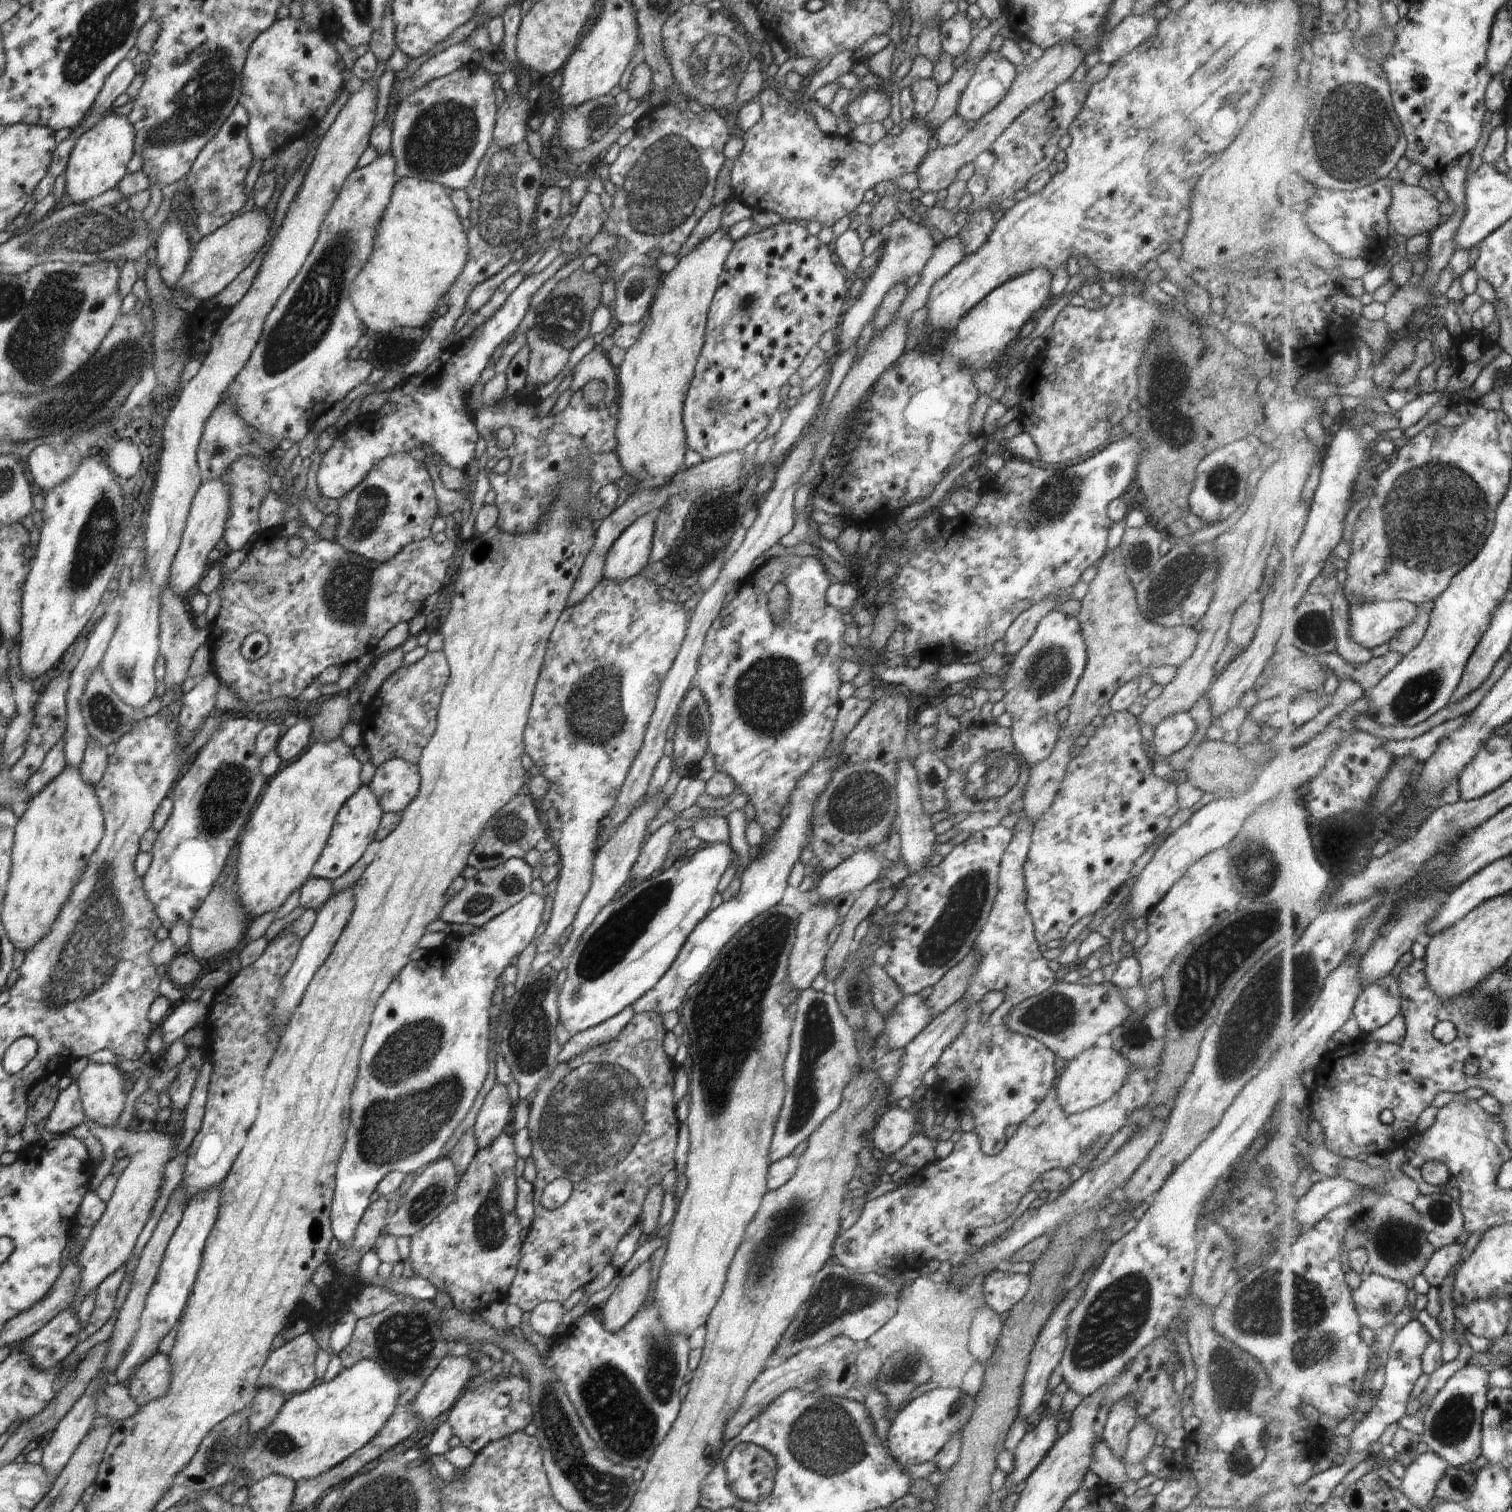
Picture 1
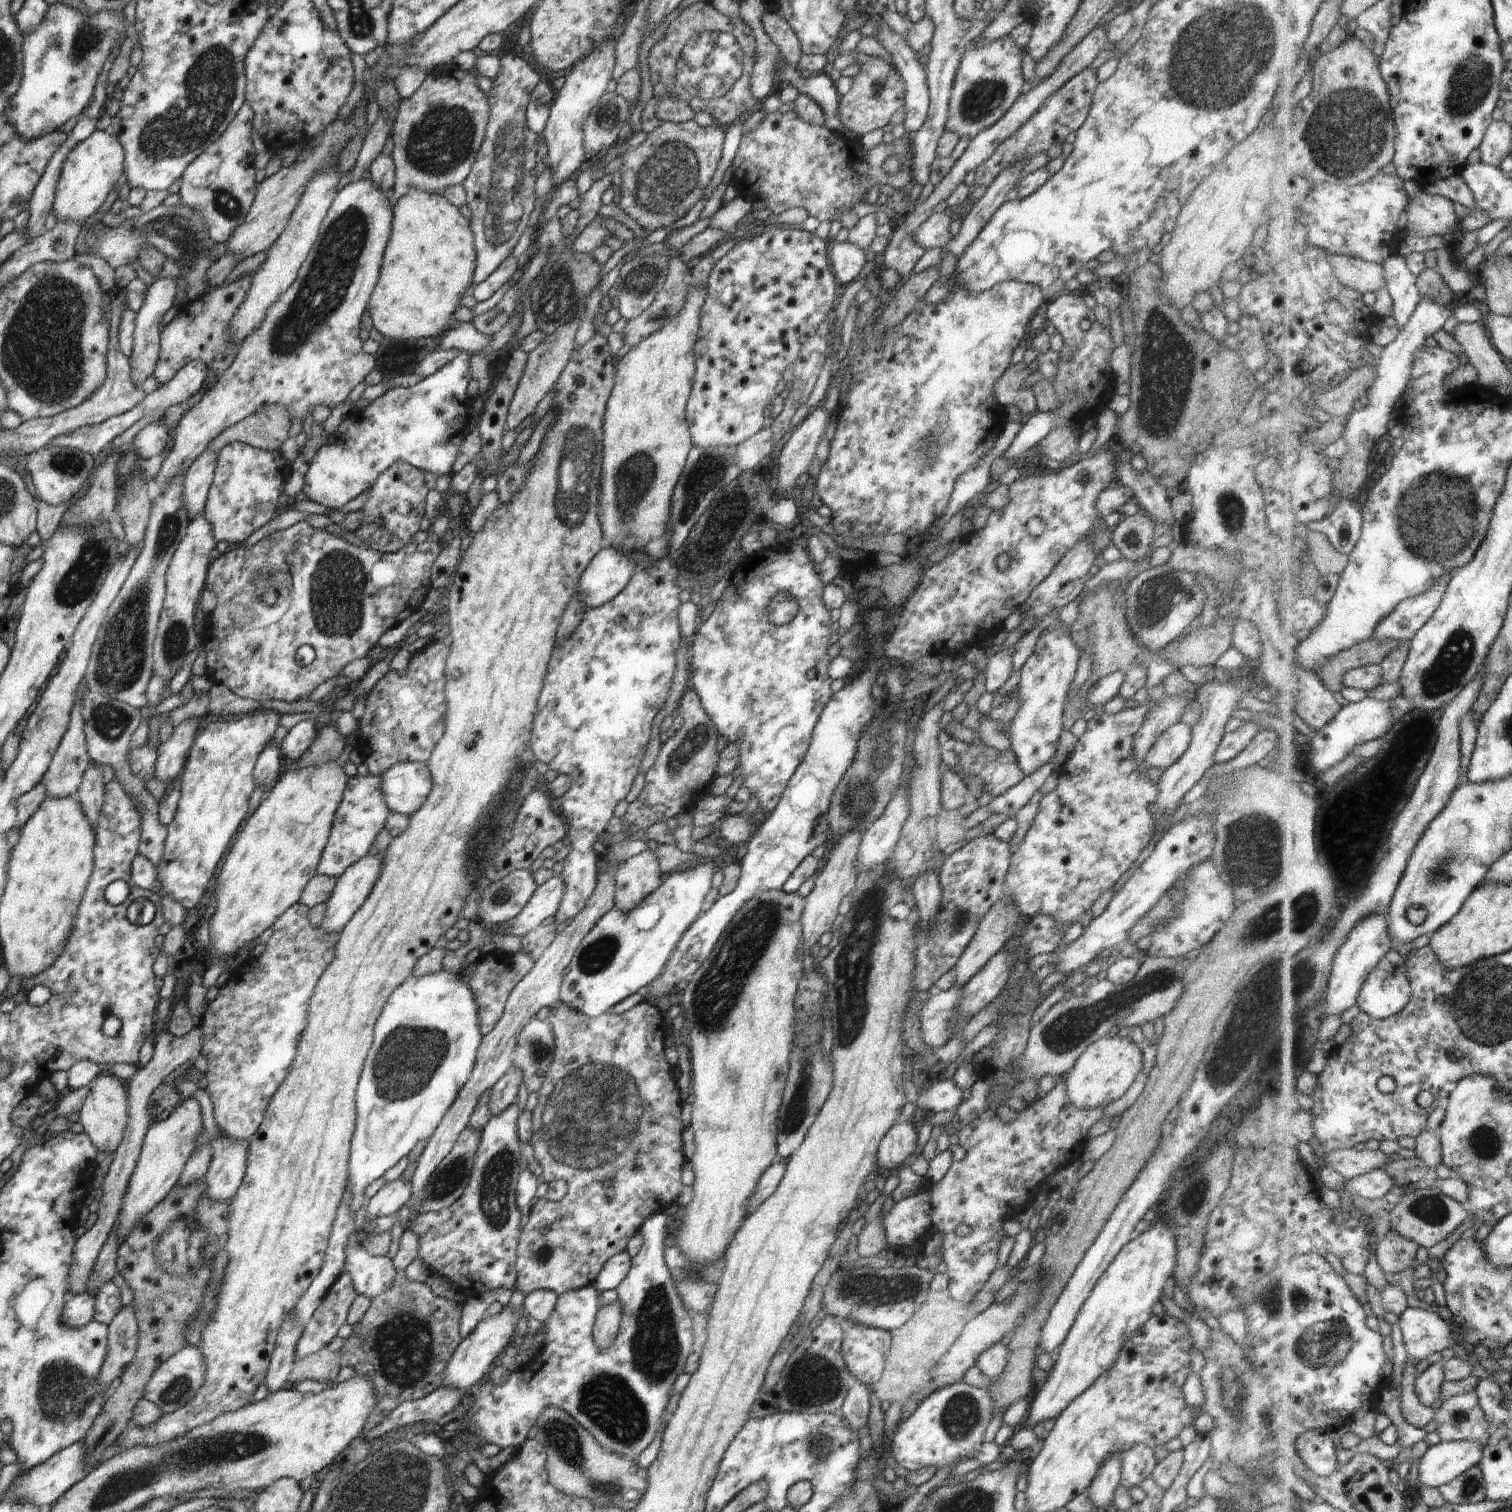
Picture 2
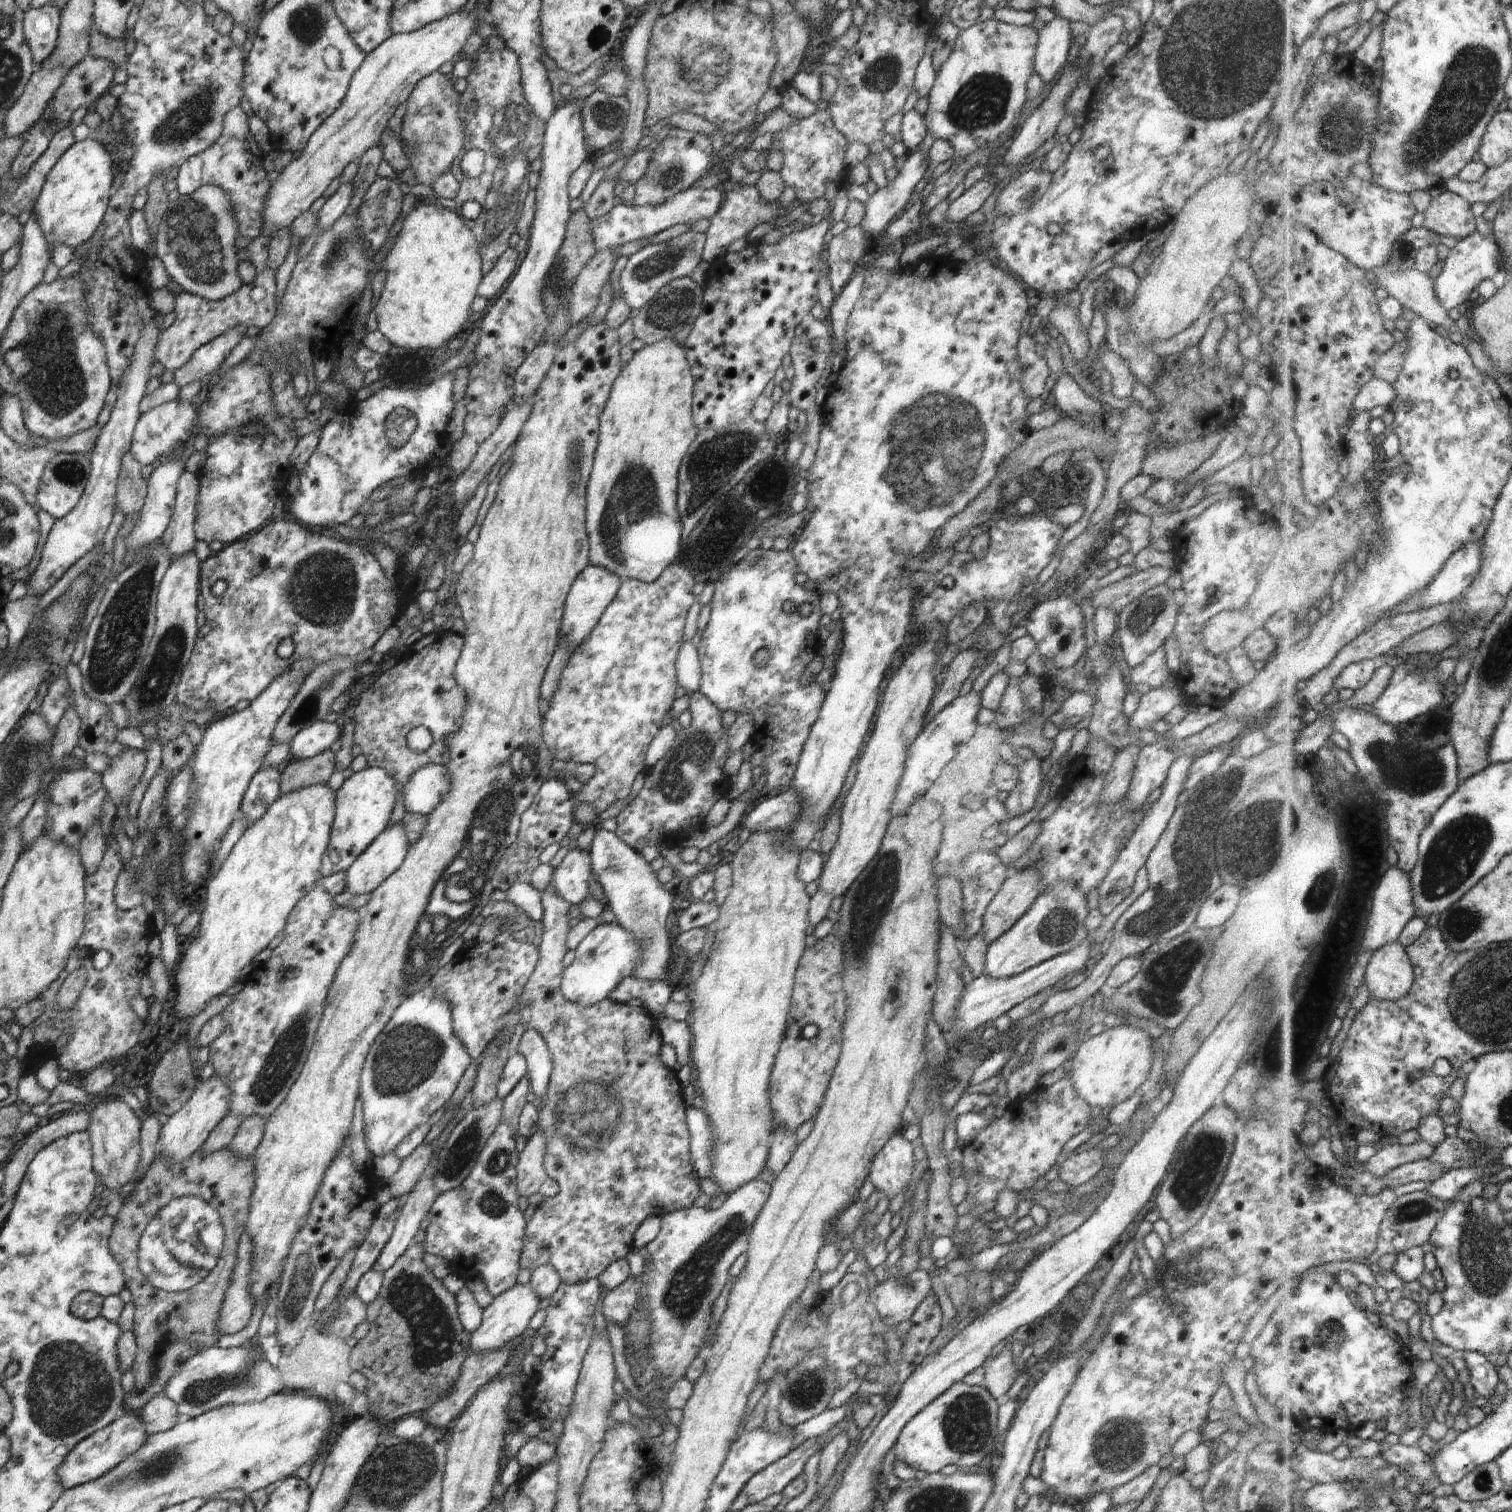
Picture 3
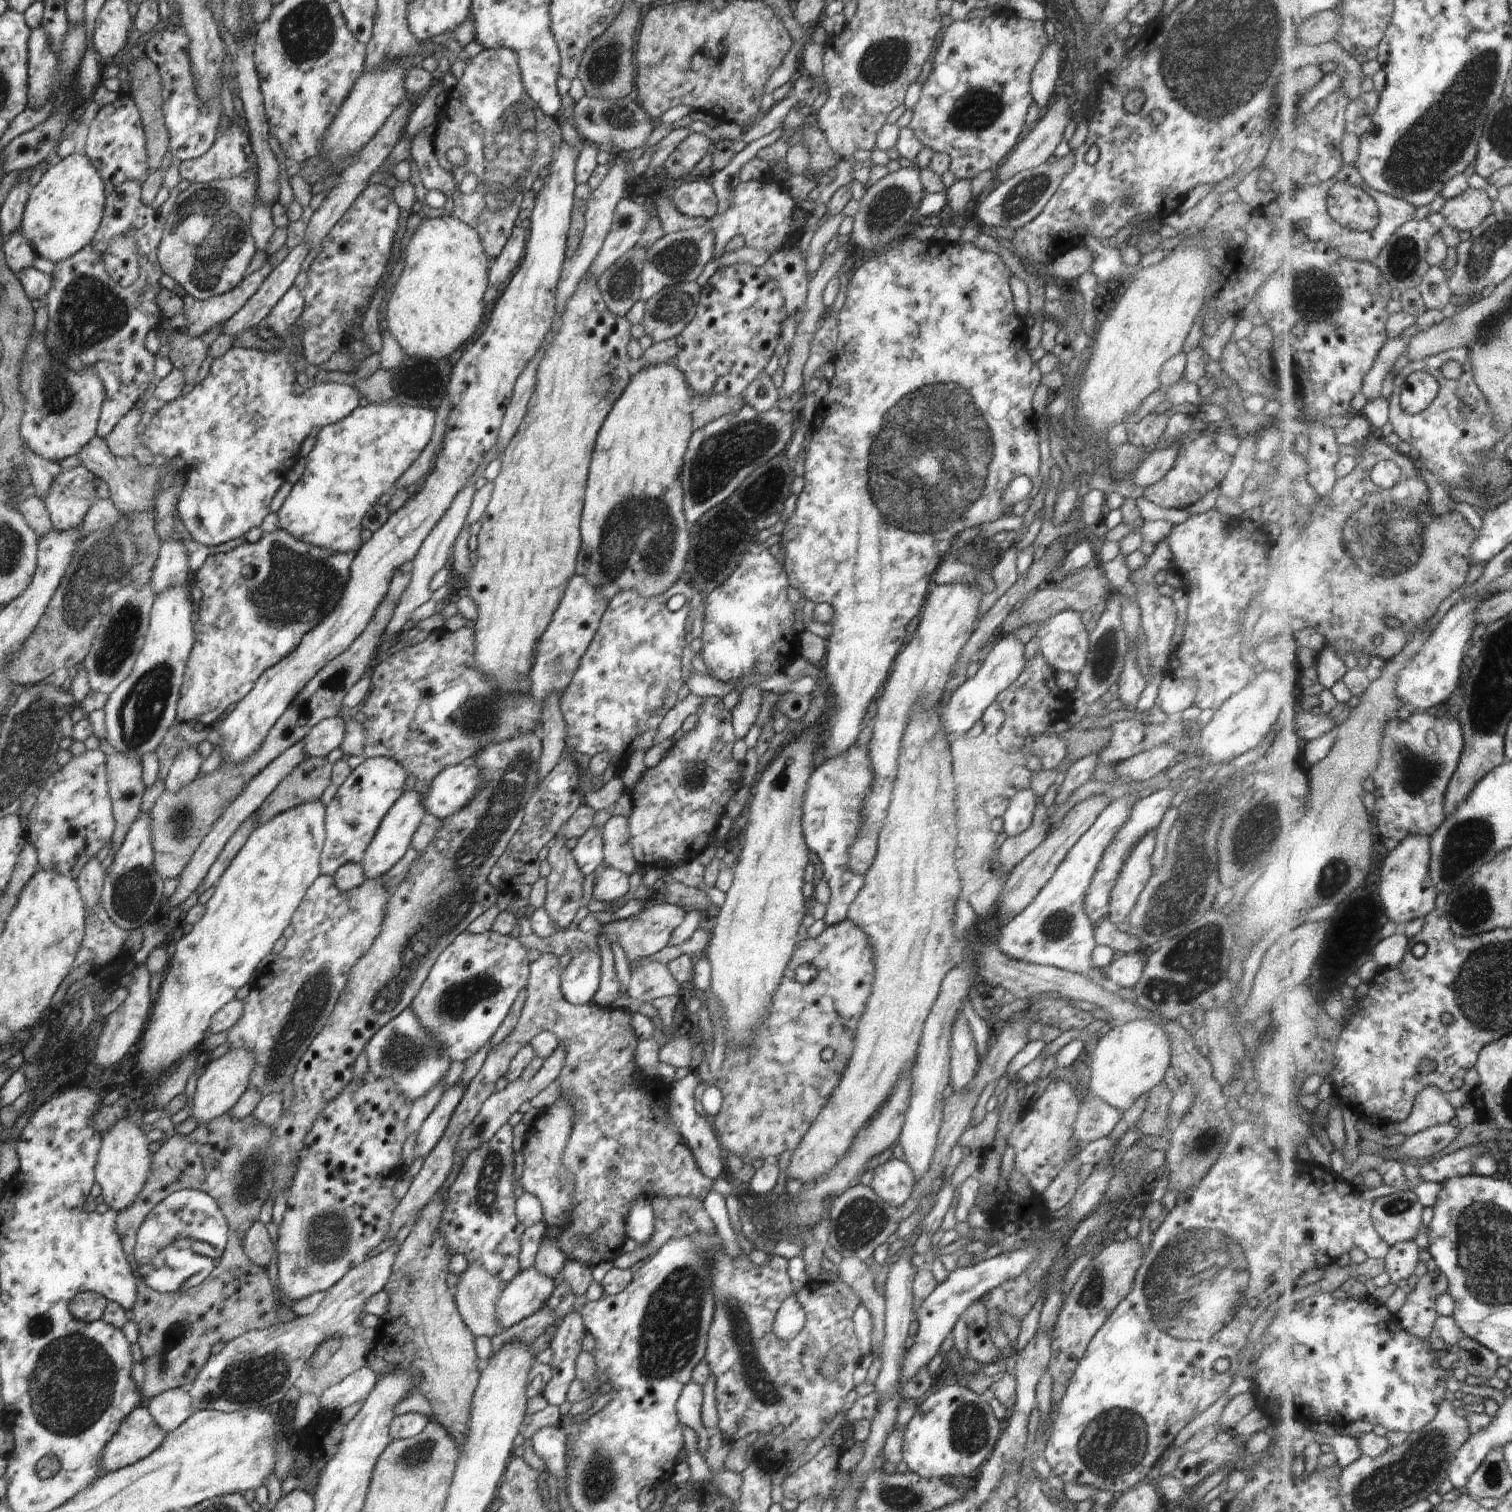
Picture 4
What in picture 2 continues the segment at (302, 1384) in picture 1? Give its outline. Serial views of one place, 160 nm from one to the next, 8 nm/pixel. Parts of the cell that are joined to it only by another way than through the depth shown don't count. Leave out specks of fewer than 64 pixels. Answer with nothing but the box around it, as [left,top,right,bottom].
[296,1272,357,1361]

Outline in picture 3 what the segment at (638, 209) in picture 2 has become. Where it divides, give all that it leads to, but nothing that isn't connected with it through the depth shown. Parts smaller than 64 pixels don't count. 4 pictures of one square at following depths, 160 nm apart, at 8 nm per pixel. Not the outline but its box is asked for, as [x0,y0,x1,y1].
[633,127,716,206]

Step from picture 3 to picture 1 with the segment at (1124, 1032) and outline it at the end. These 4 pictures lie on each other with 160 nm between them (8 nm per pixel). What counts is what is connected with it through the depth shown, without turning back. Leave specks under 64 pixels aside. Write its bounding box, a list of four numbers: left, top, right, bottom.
[1056,1047,1129,1114]

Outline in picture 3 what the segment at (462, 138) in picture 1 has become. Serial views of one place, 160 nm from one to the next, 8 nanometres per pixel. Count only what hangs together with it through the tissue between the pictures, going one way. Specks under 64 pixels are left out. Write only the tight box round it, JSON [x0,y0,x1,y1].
[402,70,465,186]

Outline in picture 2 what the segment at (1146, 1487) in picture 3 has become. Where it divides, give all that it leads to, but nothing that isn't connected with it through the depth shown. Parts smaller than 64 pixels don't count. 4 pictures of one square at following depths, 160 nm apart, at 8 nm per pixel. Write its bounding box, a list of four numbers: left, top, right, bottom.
[1120,1444,1156,1488]

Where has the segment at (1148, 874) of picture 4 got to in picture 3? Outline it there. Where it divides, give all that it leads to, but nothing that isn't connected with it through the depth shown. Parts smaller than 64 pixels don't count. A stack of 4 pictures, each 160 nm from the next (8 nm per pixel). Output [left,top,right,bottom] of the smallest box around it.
[1098,755,1198,916]

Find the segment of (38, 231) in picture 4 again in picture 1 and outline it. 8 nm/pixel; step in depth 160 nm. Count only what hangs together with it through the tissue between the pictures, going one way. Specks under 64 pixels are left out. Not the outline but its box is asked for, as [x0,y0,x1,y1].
[65,115,135,205]

